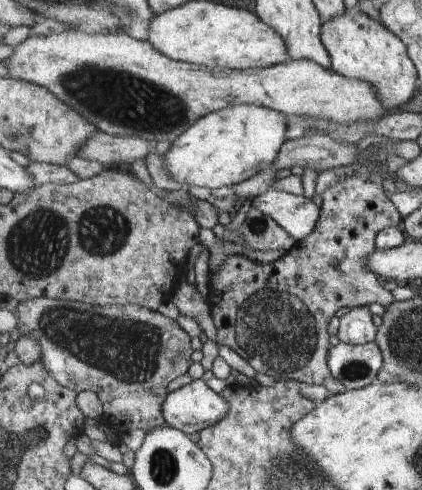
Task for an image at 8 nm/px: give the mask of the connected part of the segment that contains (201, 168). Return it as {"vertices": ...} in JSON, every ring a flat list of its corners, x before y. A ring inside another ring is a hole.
{"vertices":[[237,104,206,115,197,123,194,123,187,131,174,137,162,149,165,151,164,156,170,174,175,181,183,185,183,188,198,185,209,187,209,189,217,189,217,187,240,184,263,170,271,169,287,140,288,122,286,114,267,106]]}

